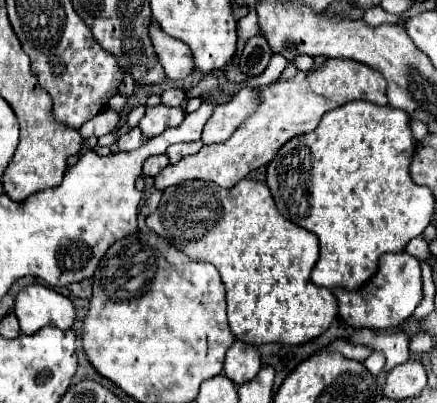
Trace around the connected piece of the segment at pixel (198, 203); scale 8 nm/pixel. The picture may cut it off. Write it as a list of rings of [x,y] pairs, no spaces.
[[[243,179],[229,191],[205,181],[189,181],[177,187],[167,187],[157,211],[147,217],[147,227],[191,259],[217,267],[227,289],[229,327],[233,335],[245,343],[303,345],[325,333],[337,319],[335,295],[329,289],[311,283],[311,271],[319,259],[317,235],[283,219],[273,203],[269,187],[261,181]]]

